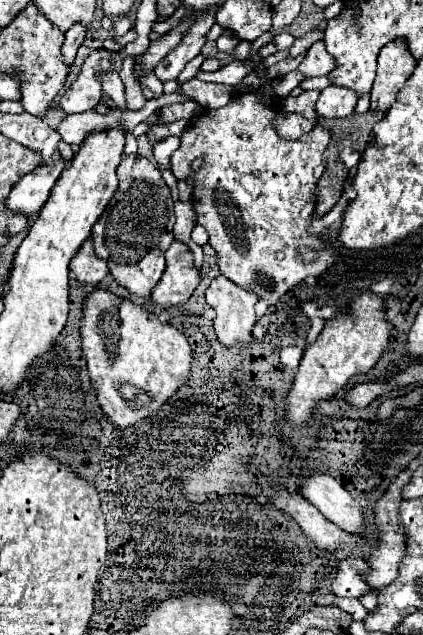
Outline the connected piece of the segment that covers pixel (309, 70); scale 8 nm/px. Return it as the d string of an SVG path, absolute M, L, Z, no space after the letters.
M324 42L312 44L312 48L306 54L306 60L300 64L300 72L304 72L308 78L330 74L336 68L336 60L328 54Z

